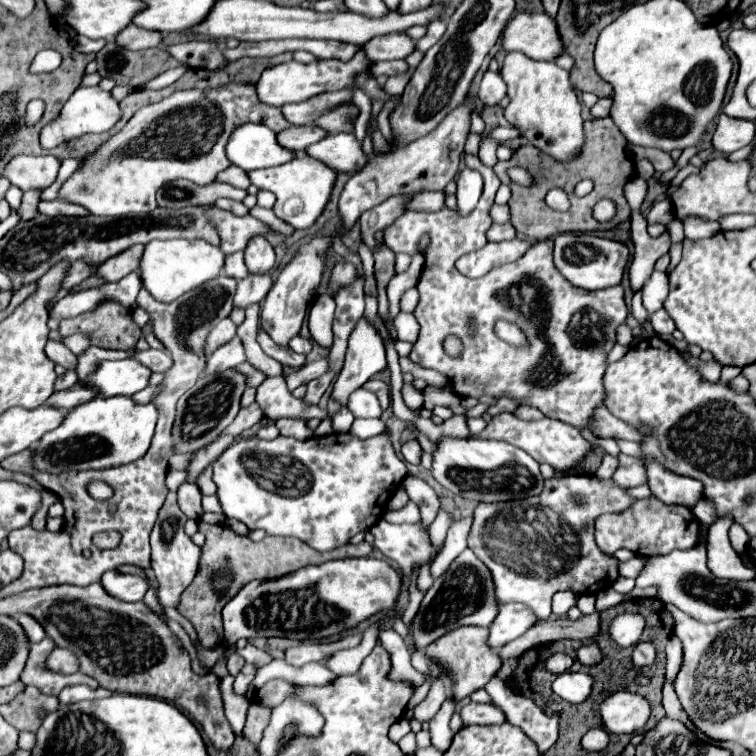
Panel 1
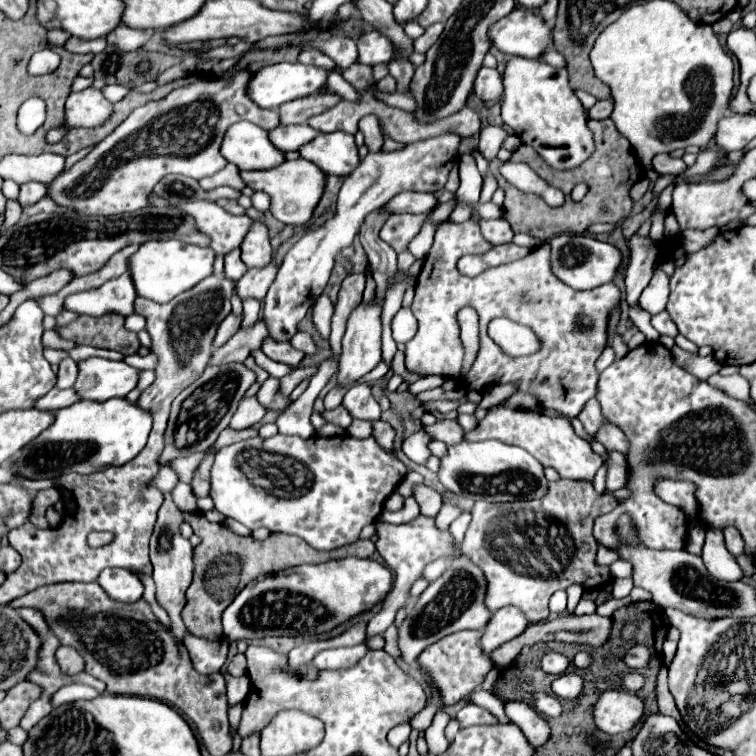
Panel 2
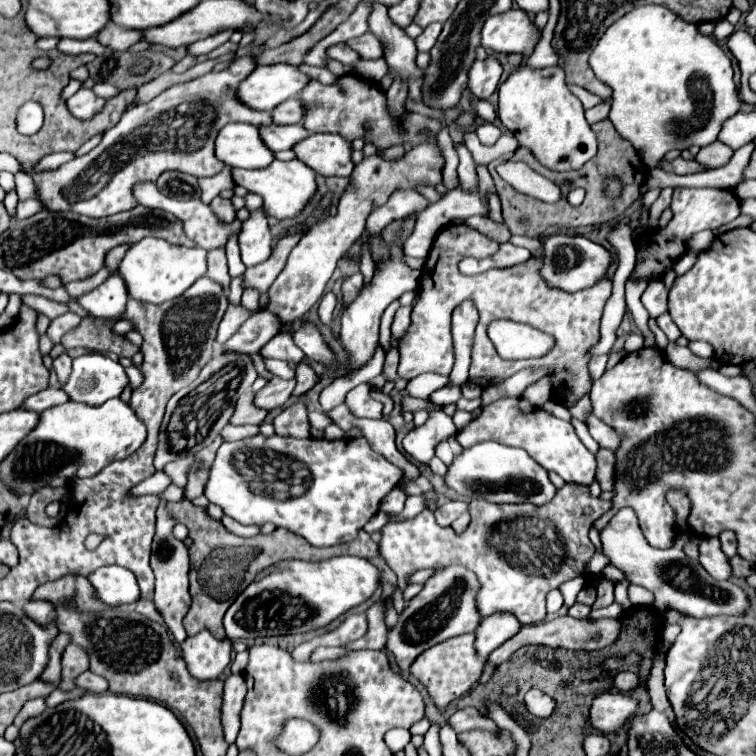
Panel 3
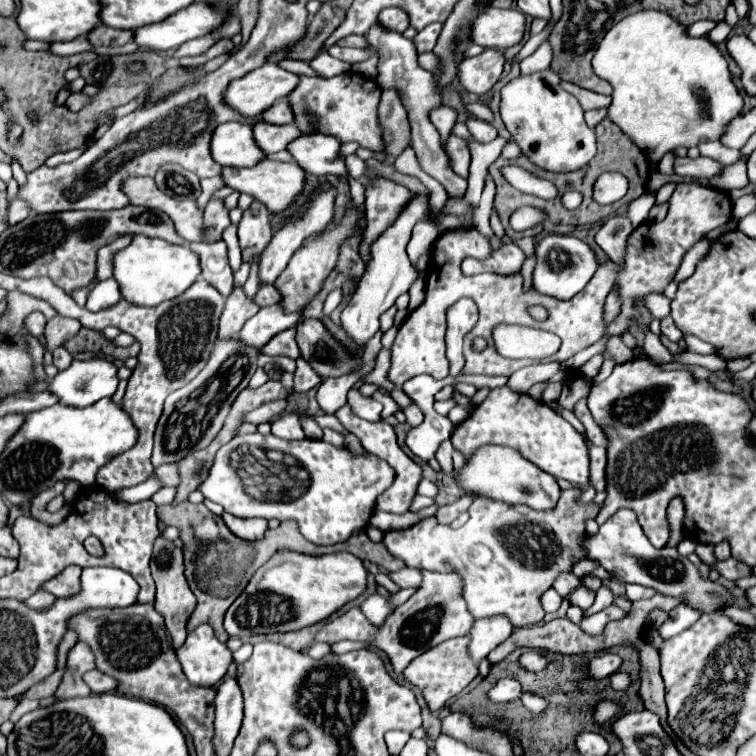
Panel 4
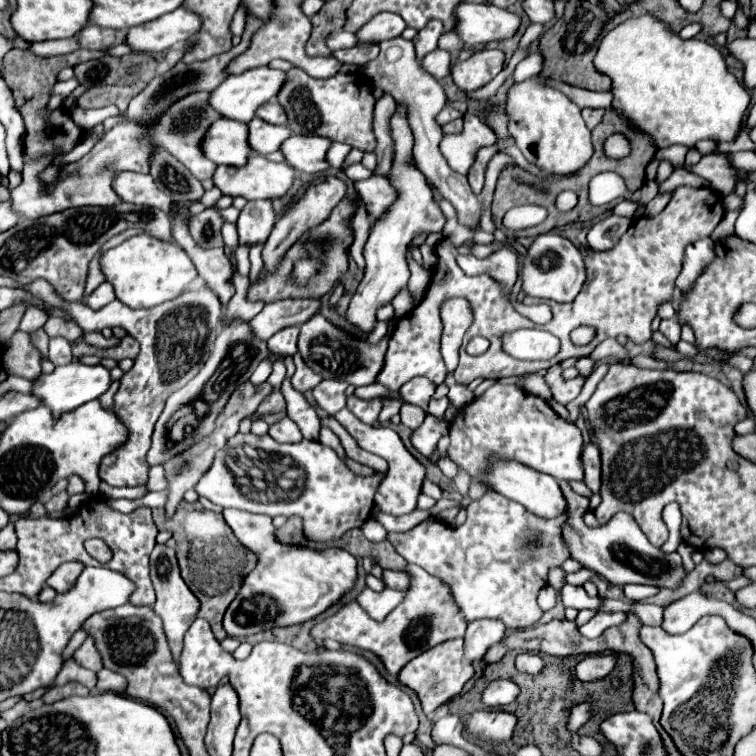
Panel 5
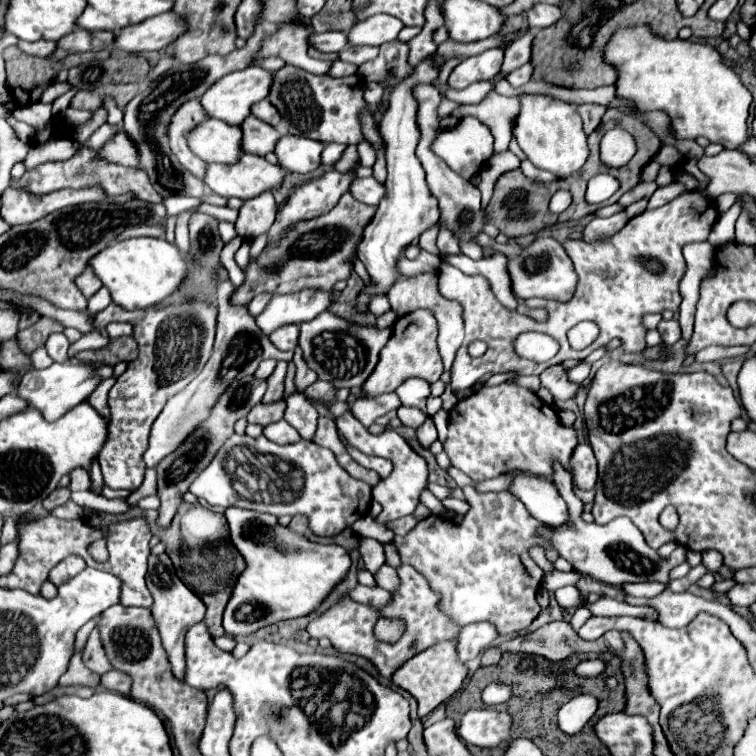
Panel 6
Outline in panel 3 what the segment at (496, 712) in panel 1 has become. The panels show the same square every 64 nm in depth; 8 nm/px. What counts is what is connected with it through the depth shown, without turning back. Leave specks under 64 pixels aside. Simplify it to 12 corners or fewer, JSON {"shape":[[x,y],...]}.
{"shape":[[476,708],[456,710],[448,718],[458,734],[480,728],[500,730],[494,720],[480,716]]}

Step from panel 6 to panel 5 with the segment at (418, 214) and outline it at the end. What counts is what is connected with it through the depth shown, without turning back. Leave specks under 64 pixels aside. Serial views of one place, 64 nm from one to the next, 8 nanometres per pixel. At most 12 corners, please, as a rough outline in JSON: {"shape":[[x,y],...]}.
{"shape":[[408,108],[390,118],[396,200],[372,224],[346,310],[362,332],[406,288],[406,250],[444,214],[412,156]]}

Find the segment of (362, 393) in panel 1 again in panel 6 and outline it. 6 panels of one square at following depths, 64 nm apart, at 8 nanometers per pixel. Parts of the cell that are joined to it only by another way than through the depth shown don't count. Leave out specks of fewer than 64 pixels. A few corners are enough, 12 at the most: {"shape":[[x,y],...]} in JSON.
{"shape":[[392,394],[372,400],[358,398],[350,412],[370,426],[376,418],[398,410],[400,398]]}

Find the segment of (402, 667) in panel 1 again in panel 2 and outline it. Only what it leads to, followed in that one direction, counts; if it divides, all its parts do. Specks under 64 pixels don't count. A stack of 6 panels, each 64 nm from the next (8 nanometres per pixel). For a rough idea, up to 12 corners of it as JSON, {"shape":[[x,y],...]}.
{"shape":[[390,624],[384,632],[386,650],[394,658],[398,654],[398,635],[396,624]]}

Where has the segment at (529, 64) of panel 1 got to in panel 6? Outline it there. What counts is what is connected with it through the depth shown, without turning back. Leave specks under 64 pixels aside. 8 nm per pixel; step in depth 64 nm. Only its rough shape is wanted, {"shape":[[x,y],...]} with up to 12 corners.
{"shape":[[522,94],[516,140],[558,178],[590,152],[576,106]]}

